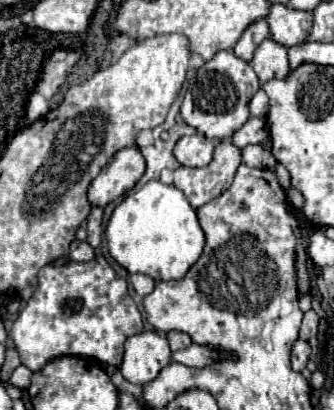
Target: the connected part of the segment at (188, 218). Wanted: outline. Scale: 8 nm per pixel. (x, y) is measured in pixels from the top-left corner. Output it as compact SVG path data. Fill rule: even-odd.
M150 180L138 192L128 192L114 208L106 226L110 256L130 274L148 274L154 280L178 280L200 258L204 232L198 224L196 210L176 186Z

